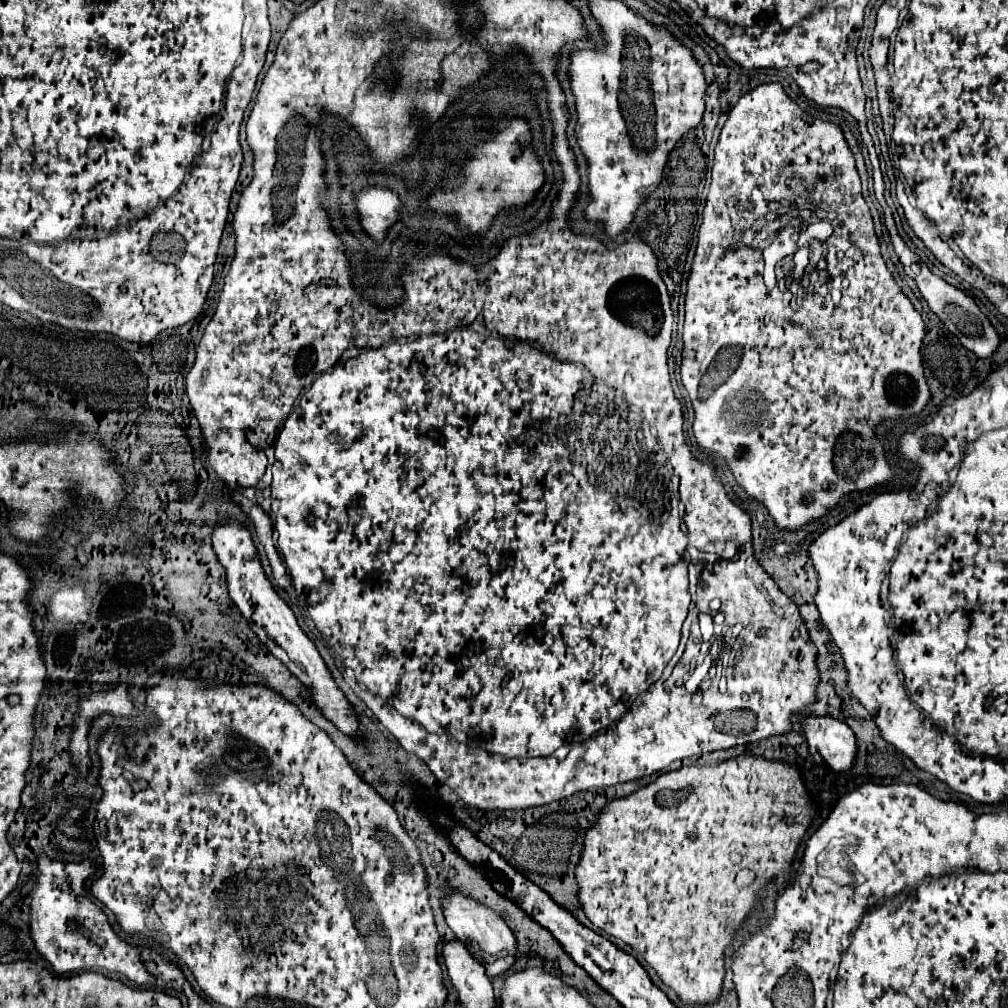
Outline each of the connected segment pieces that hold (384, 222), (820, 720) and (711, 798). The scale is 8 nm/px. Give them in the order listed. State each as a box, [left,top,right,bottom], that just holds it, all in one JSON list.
[[358,189,398,239],[804,717,858,773],[576,755,814,1007]]

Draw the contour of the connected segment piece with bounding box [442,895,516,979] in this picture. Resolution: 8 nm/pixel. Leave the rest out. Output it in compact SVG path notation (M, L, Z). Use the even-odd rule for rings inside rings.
M450 895L444 899L442 905L444 905L444 917L446 917L448 927L456 933L456 937L460 941L466 943L468 951L478 961L482 961L486 975L490 979L500 977L502 973L506 973L516 963L516 937L498 913L494 913L488 907L480 905L478 901L466 899L462 895Z

